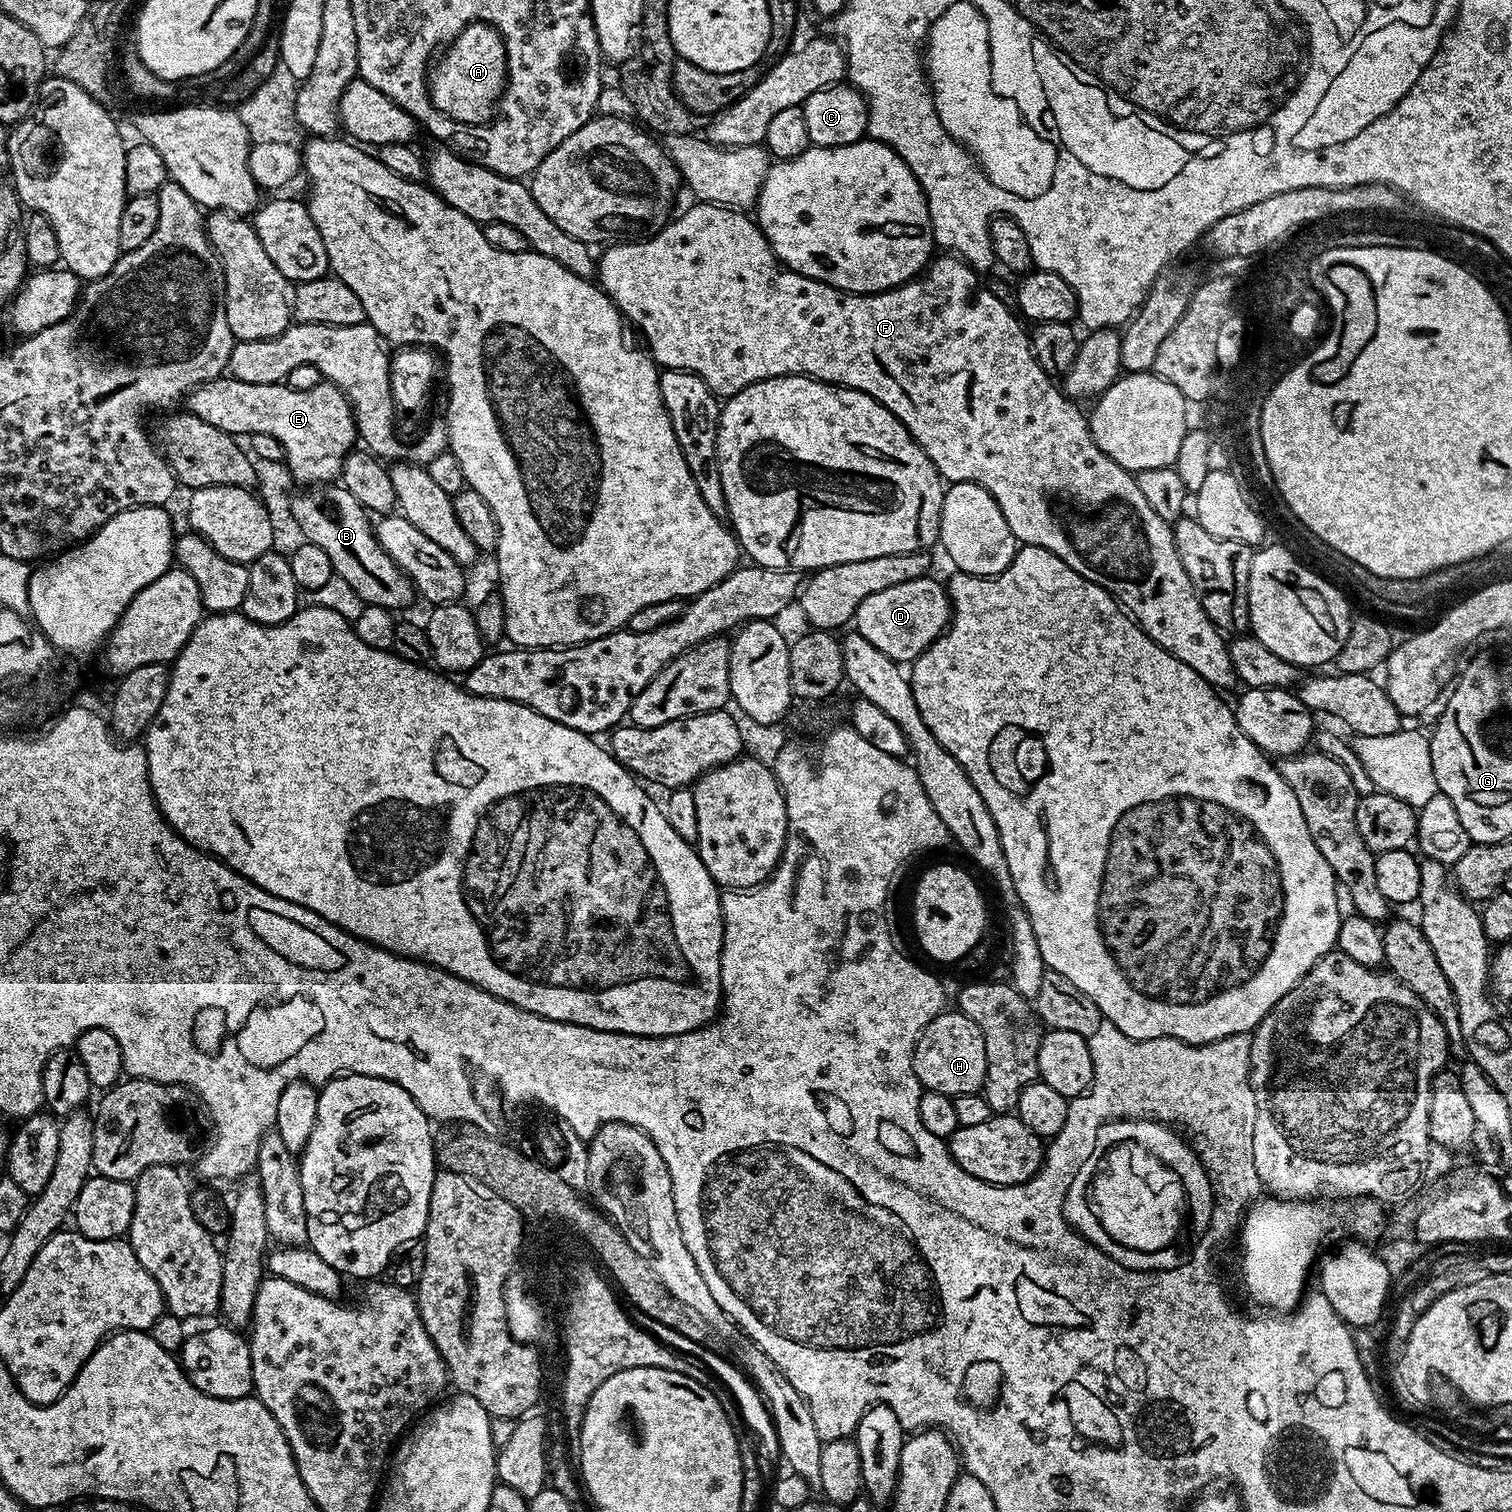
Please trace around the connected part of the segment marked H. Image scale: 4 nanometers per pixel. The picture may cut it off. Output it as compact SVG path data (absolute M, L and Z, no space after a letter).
M962 1011L939 1012L918 1038L912 1065L921 1089L950 1097L980 1092L986 1078L986 1042L982 1030Z

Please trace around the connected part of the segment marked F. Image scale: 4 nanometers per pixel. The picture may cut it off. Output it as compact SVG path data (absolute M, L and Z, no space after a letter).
M696 202L693 205L693 208L686 209L677 220L669 219L659 229L661 232L657 236L652 236L649 240L640 240L637 244L613 243L608 246L613 248L605 247L605 252L601 256L599 253L598 256L599 287L616 303L625 321L631 327L633 324L644 335L644 340L648 343L647 351L661 369L677 368L680 372L693 372L720 398L733 396L754 382L762 382L775 376L811 376L813 380L824 380L828 384L840 384L843 388L853 388L870 394L870 398L874 398L904 423L908 433L928 455L930 462L945 481L954 484L970 482L985 488L994 498L994 502L998 502L1006 522L1010 522L1010 530L1021 545L1033 544L1050 550L1052 556L1062 558L1066 566L1078 570L1083 579L1090 578L1090 582L1107 590L1108 595L1115 596L1120 601L1152 641L1174 654L1174 658L1186 662L1190 670L1202 674L1202 678L1206 678L1206 682L1210 682L1213 688L1225 690L1224 688L1237 683L1236 671L1230 662L1225 637L1206 614L1200 596L1190 582L1190 574L1186 574L1186 566L1182 566L1182 558L1178 554L1178 546L1172 533L1173 525L1158 518L1158 514L1150 510L1146 498L1142 498L1142 490L1138 490L1135 475L1118 466L1118 462L1114 462L1106 454L1102 454L1102 450L1098 450L1092 431L1088 429L1088 416L1080 413L1080 408L1076 405L1079 403L1069 399L1057 385L1057 389L1052 385L1055 384L1053 377L1047 376L1034 358L1032 341L1026 328L1024 332L1025 325L1011 307L1008 309L990 289L980 285L981 277L972 265L965 264L955 254L940 254L944 256L937 255L919 278L909 280L907 284L900 284L888 292L843 292L840 288L791 272L789 268L784 267L774 254L770 242L764 237L759 224L747 211L725 208L723 204Z

